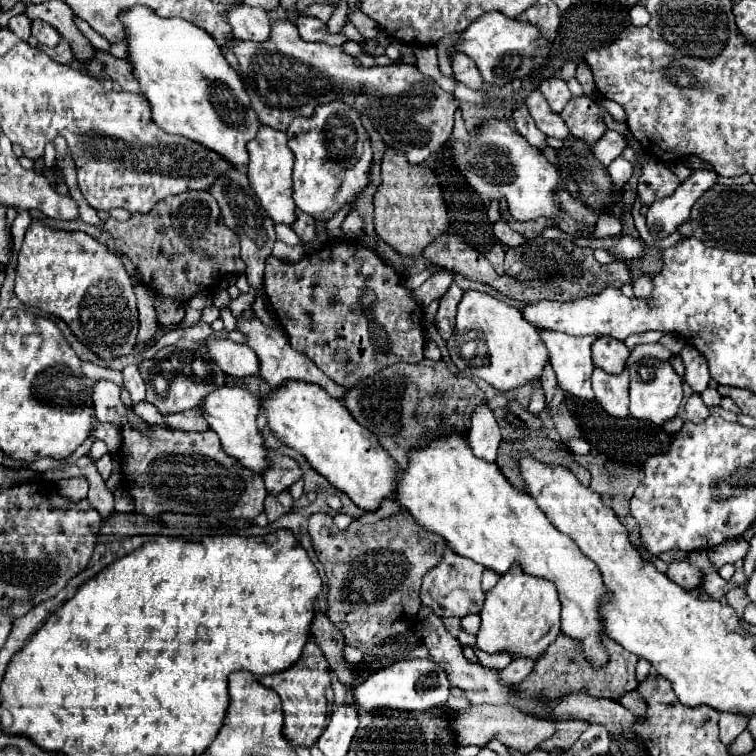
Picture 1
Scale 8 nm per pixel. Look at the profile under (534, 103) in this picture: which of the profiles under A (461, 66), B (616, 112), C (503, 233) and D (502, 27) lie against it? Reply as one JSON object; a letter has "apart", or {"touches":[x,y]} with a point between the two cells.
{"A":"apart","B":"apart","C":"apart","D":"apart"}

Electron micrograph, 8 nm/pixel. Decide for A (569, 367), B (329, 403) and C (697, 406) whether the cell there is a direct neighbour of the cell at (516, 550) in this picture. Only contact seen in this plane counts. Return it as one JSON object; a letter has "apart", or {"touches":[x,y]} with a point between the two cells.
{"A":"apart","B":{"touches":[397,484]},"C":"apart"}

